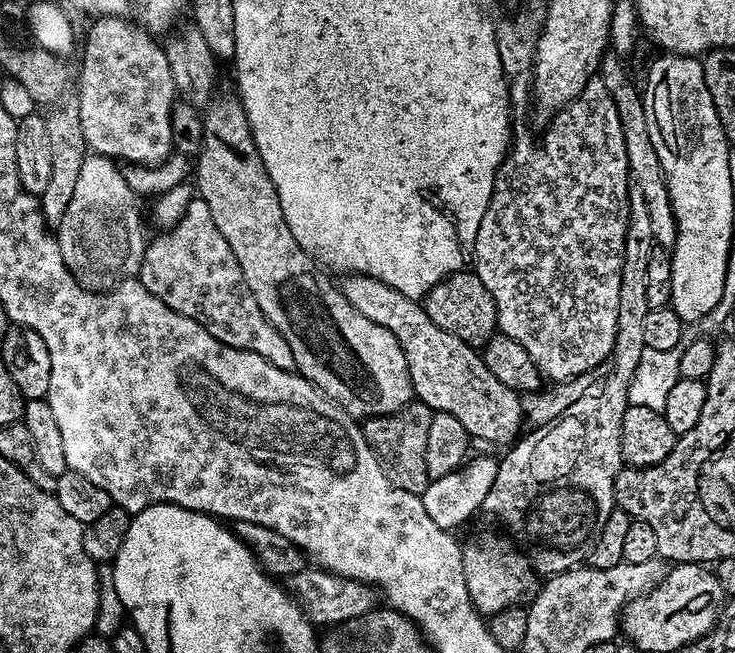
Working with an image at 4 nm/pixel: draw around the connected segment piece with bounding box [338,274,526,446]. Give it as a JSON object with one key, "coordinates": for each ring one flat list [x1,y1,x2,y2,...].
{"coordinates":[[348,274,339,281,340,293,350,302,360,314,366,314,370,322,378,322,378,326,386,326,394,338,398,338,398,346,406,354,406,366,410,366,410,378,415,399,433,412,454,414,462,426,466,426,469,437,473,441,489,440,492,444,508,446,521,435,520,423,525,423,521,393,510,390,510,386,502,386,494,374,486,366,483,355,477,349,471,348,462,338,454,338,454,334,446,334,442,326,437,326,428,313,427,307,420,300,412,300,406,294,394,290,394,286,386,286,373,276]]}

